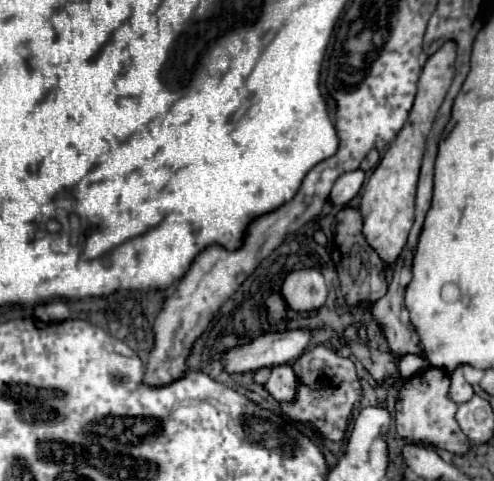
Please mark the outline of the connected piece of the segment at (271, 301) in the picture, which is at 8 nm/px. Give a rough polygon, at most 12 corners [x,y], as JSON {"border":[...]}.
{"border":[[272,293],[266,299],[268,317],[272,323],[282,319],[286,303]]}

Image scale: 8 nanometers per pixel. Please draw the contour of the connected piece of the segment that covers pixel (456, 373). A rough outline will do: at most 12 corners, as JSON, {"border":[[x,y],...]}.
{"border":[[462,367],[450,373],[450,399],[464,403],[474,395]]}

